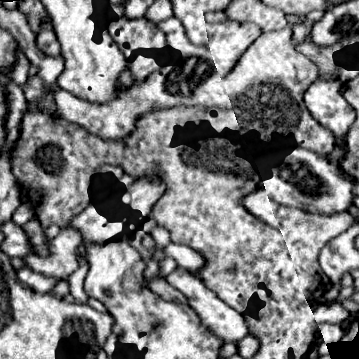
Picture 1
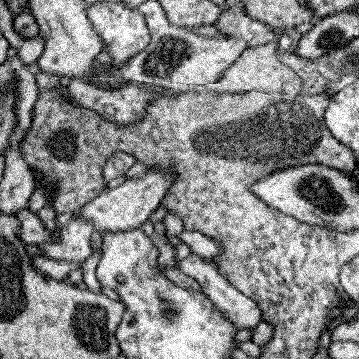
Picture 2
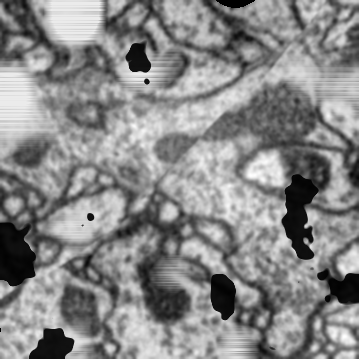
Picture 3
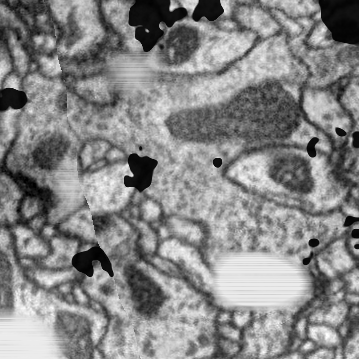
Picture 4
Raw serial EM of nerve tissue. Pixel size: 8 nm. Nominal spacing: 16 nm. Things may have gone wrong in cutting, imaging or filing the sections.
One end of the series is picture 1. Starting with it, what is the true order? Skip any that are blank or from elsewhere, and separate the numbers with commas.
1, 2, 4, 3

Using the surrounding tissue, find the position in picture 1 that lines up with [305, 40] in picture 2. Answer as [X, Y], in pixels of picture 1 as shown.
[318, 27]

